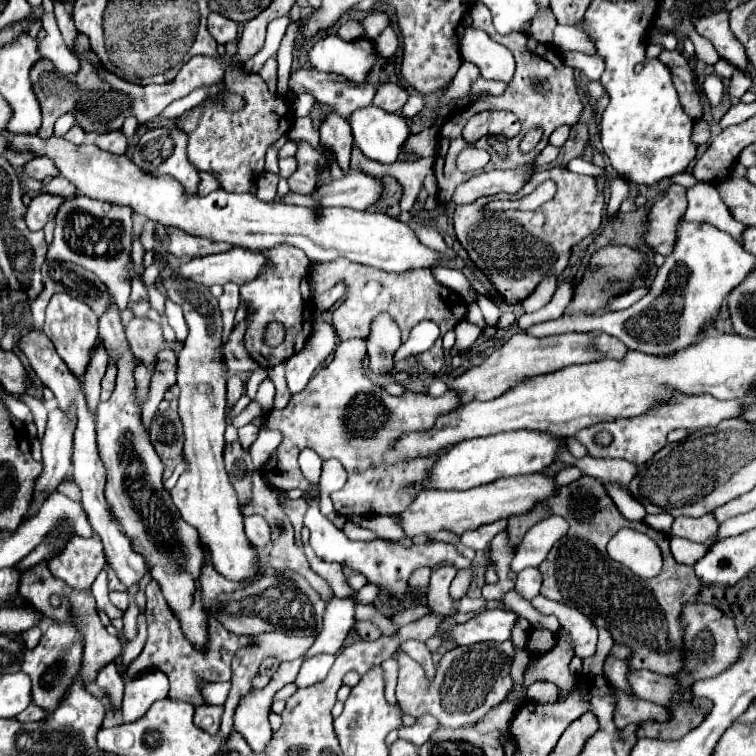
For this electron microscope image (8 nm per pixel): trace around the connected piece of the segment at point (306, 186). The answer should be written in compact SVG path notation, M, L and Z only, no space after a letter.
M296 141L296 143L298 143L298 153L296 153L298 169L288 179L288 185L290 185L292 191L298 191L298 193L312 191L320 171L326 167L324 165L324 155L314 151L306 141Z

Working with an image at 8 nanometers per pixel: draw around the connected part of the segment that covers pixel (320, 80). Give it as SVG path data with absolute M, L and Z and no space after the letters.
M298 69L290 75L290 89L296 93L312 93L320 103L332 105L338 115L350 117L356 109L372 103L376 87L370 81L356 83L344 77L332 79L332 75L316 69Z

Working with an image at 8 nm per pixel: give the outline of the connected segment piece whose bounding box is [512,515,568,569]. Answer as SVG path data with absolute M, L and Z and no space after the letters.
M552 515L540 523L536 523L524 535L520 545L516 547L516 555L512 559L512 569L538 567L546 559L552 545L562 535L566 535L566 531L568 531L568 523L558 515Z

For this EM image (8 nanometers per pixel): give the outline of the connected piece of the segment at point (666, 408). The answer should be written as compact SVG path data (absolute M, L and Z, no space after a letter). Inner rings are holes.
M680 395L680 399L676 399L676 403L660 405L654 411L648 411L644 415L632 417L632 419L616 419L610 423L598 423L598 425L592 425L588 429L582 429L576 433L576 439L588 449L588 453L592 457L618 457L618 459L626 459L626 461L632 461L636 465L642 465L642 463L650 461L666 445L666 435L670 431L680 429L680 427L684 427L688 431L716 427L720 421L740 417L740 415L742 415L742 401L740 399L720 401L712 395ZM600 431L608 431L612 435L610 445L604 447L604 445L598 445L594 441Z

